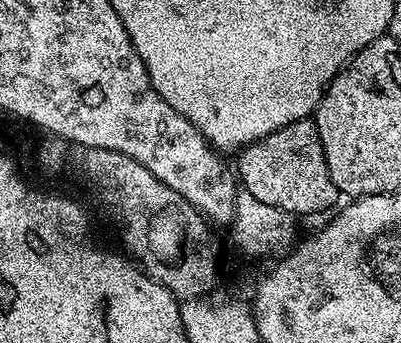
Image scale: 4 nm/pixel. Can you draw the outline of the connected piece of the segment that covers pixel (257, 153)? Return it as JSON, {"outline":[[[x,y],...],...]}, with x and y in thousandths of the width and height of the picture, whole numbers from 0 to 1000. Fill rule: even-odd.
{"outline":[[[778,347],[688,373],[633,420],[613,420],[594,455],[601,458],[591,466],[591,490],[586,478],[586,501],[599,545],[646,577],[646,589],[666,589],[666,601],[703,606],[733,633],[753,636],[815,615],[845,580],[835,531],[825,531],[815,496],[815,461],[796,414],[791,364]]]}

